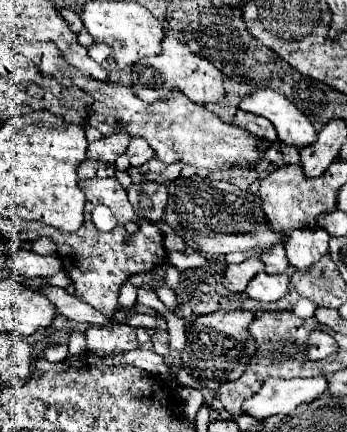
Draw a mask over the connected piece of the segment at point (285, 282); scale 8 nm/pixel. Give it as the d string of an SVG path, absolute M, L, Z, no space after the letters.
M258 273L246 287L246 293L250 299L256 301L278 301L286 297L290 291L290 273Z

